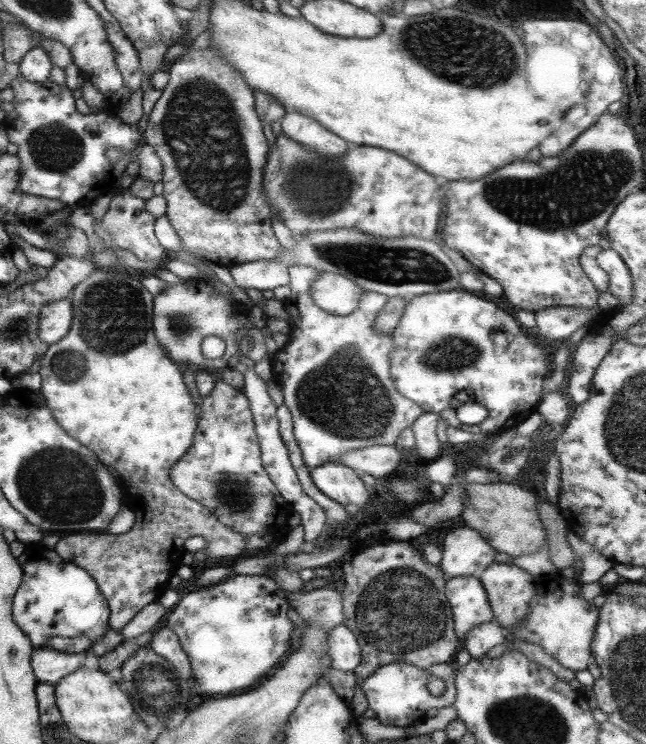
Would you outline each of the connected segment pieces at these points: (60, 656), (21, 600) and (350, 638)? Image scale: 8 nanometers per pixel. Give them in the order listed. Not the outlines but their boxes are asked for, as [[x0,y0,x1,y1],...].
[[30,650,85,684],[12,543,110,648],[327,624,360,672]]

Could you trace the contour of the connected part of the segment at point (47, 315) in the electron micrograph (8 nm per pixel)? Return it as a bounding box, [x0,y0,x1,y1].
[37,297,73,345]

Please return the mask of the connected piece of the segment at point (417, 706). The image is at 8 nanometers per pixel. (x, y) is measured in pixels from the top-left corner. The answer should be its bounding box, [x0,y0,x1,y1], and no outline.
[360,662,456,726]

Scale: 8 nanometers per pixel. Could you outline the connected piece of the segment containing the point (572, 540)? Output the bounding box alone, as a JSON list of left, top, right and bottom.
[566,531,614,583]

